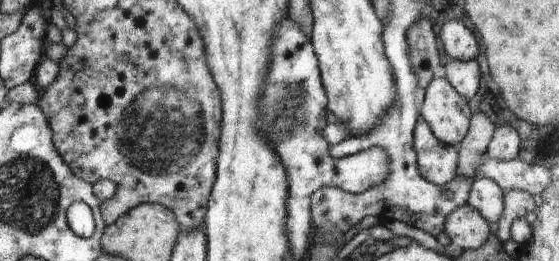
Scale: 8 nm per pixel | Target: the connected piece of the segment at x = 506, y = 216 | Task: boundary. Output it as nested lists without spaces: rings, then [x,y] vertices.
[[[513,189],[504,193],[504,209],[499,217],[499,230],[496,235],[501,244],[511,240],[510,228],[515,219],[525,218],[527,214],[535,209],[533,197],[521,189]]]

